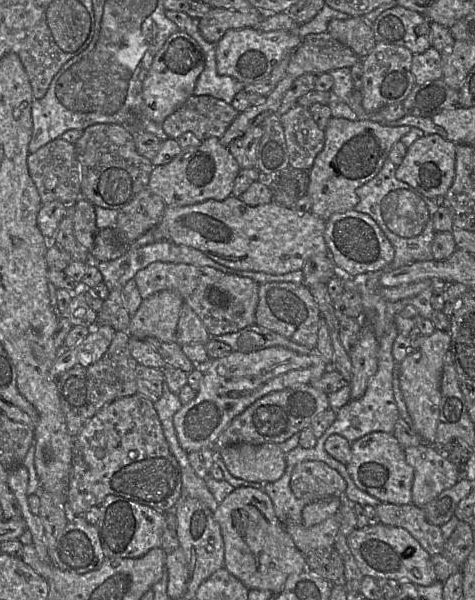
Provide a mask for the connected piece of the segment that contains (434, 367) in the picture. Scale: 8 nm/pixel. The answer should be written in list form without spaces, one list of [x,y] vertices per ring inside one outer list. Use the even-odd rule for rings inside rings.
[[[438,330],[431,335],[412,336],[411,346],[406,357],[398,363],[397,371],[400,388],[413,430],[429,444],[435,443],[440,405],[440,379],[446,352],[450,350],[449,331]]]

